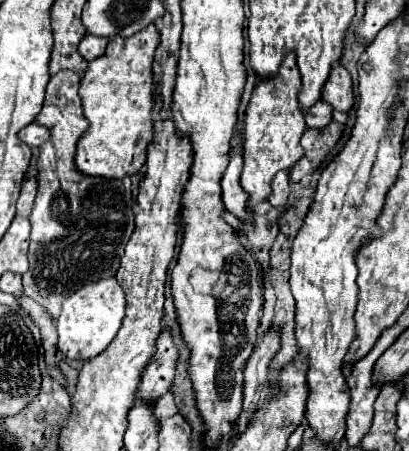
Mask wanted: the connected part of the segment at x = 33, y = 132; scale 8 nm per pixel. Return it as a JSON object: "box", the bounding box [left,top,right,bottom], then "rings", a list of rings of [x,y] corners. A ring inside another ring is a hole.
{"box":[18,123,50,149],"rings":[[[30,123],[30,125],[28,125],[28,127],[24,127],[18,135],[24,139],[24,143],[26,143],[28,147],[36,149],[36,147],[40,147],[40,145],[50,137],[50,131],[48,131],[46,127],[42,127],[42,125]]]}

